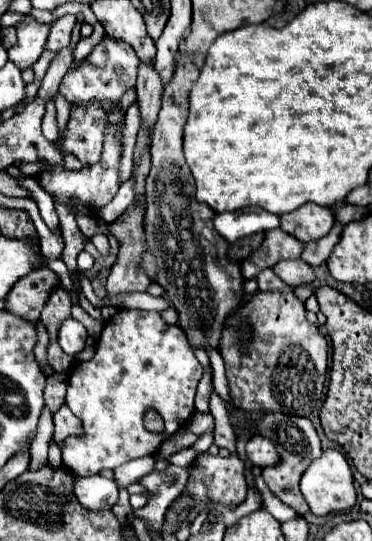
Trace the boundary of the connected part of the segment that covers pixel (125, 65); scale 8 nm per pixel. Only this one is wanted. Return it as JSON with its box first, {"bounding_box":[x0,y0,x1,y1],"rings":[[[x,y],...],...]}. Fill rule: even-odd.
{"bounding_box":[60,37,140,121],"rings":[[[104,37],[78,69],[64,75],[60,93],[70,103],[80,103],[80,105],[102,103],[110,111],[110,121],[122,121],[122,115],[118,113],[118,99],[122,97],[124,91],[136,85],[138,65],[140,65],[140,59],[130,47],[126,47],[126,43],[116,43],[114,39]]]}

